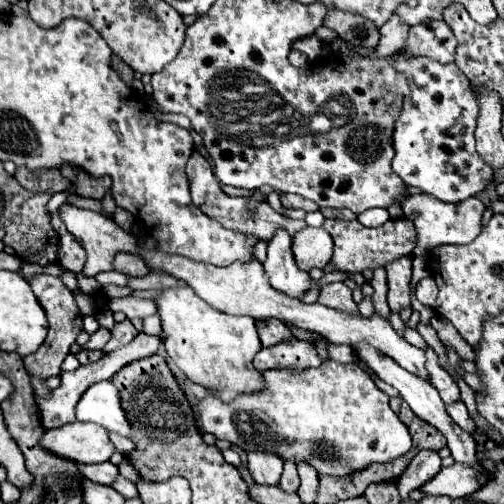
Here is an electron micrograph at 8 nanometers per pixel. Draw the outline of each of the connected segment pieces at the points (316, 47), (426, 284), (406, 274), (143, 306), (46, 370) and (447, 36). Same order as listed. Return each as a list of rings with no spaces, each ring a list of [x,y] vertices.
[[[309,36],[309,38],[301,38],[301,42],[295,42],[293,44],[295,50],[301,50],[309,56],[309,60],[317,60],[319,54],[321,54],[321,40],[315,38],[315,36]]]
[[[431,276],[419,280],[417,282],[417,288],[415,288],[415,296],[417,296],[417,300],[421,304],[433,306],[433,300],[437,298],[437,284],[435,284],[435,280]]]
[[[401,256],[385,266],[387,270],[387,284],[389,284],[389,308],[399,312],[401,308],[409,306],[409,282],[413,274],[413,256]]]
[[[133,296],[109,298],[107,306],[109,306],[111,312],[125,312],[129,320],[157,314],[157,306],[151,300],[139,300],[139,298],[133,298]]]
[[[35,274],[35,276],[27,276],[25,280],[29,282],[33,294],[37,296],[39,304],[43,306],[43,310],[47,314],[49,334],[45,338],[45,344],[41,344],[37,352],[23,358],[23,364],[25,364],[25,370],[29,374],[37,374],[41,378],[51,378],[51,376],[57,376],[61,372],[61,362],[69,354],[69,348],[77,340],[79,332],[83,330],[83,316],[79,314],[73,292],[61,282],[61,278],[55,278],[49,274]]]
[[[443,20],[421,22],[409,28],[407,44],[401,50],[403,56],[427,56],[441,64],[449,64],[455,60],[457,38],[453,30]]]

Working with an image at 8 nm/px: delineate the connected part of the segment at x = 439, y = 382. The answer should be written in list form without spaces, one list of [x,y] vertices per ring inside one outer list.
[[[423,348],[425,350],[425,358],[427,358],[427,372],[429,372],[429,382],[437,388],[441,400],[445,404],[449,402],[455,402],[459,400],[459,388],[455,384],[455,380],[439,366],[439,360],[437,360],[437,354],[433,348]]]

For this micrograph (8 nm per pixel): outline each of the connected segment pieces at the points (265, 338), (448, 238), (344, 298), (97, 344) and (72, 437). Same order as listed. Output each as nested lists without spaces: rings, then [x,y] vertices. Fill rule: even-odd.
[[[269,318],[265,324],[261,324],[257,320],[257,330],[259,330],[259,338],[261,338],[261,344],[267,348],[267,346],[275,346],[279,342],[287,342],[287,340],[293,340],[293,334],[291,330],[277,318]]]
[[[413,194],[403,200],[403,214],[415,224],[417,230],[417,246],[413,250],[415,256],[423,256],[423,252],[431,252],[441,244],[469,244],[481,232],[481,216],[485,206],[477,198],[469,198],[461,204],[445,204],[429,194]]]
[[[333,282],[323,286],[317,302],[341,312],[357,312],[357,304],[351,296],[351,290],[343,282]]]
[[[99,328],[93,336],[91,336],[91,340],[87,342],[87,346],[83,346],[83,348],[89,348],[89,350],[101,350],[107,342],[109,342],[109,330],[105,330],[105,328]]]
[[[73,422],[47,430],[43,444],[49,448],[49,452],[57,452],[57,456],[69,456],[69,460],[77,460],[81,464],[107,462],[115,452],[109,432],[99,424],[85,422]]]

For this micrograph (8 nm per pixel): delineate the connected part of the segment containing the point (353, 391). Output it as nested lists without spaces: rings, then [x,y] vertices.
[[[327,360],[327,362],[323,362],[319,368],[309,368],[309,370],[265,370],[265,372],[261,372],[261,376],[263,376],[263,384],[265,384],[263,390],[259,390],[259,392],[249,392],[249,394],[239,394],[235,400],[231,400],[231,402],[227,402],[227,404],[225,404],[223,400],[219,400],[219,394],[217,394],[217,392],[207,390],[207,396],[197,402],[197,414],[199,414],[199,422],[201,422],[199,430],[201,430],[201,432],[215,434],[215,436],[221,438],[221,440],[229,440],[231,444],[243,448],[245,452],[259,448],[259,450],[277,452],[277,454],[281,454],[283,460],[293,460],[293,462],[305,460],[305,462],[313,464],[319,474],[327,474],[327,476],[347,476],[349,472],[367,468],[367,466],[373,464],[373,462],[389,462],[389,460],[395,460],[395,458],[399,458],[399,456],[403,456],[403,454],[407,454],[407,452],[411,450],[409,430],[407,430],[407,426],[397,418],[397,414],[389,408],[389,396],[387,396],[385,392],[381,392],[381,390],[375,386],[375,382],[371,380],[371,376],[369,376],[365,370],[361,370],[355,362],[343,364],[343,362]]]

